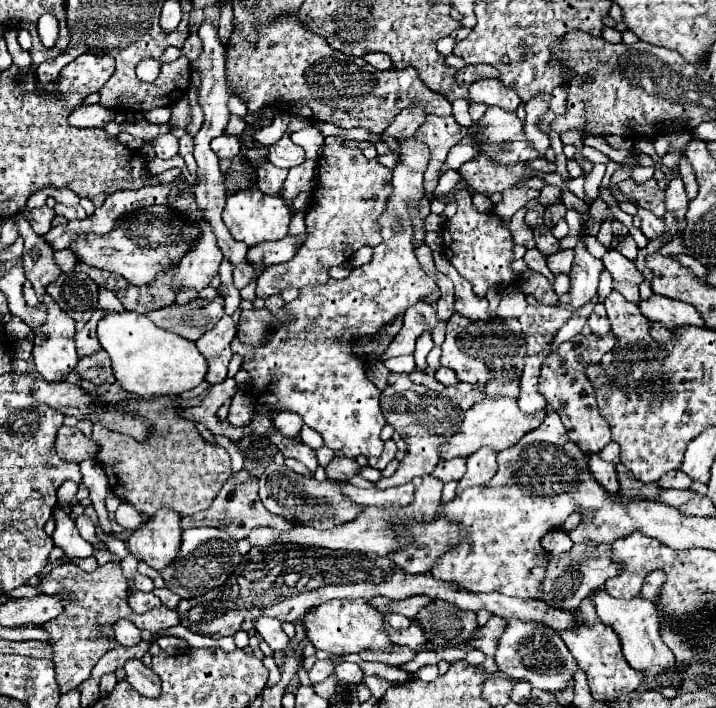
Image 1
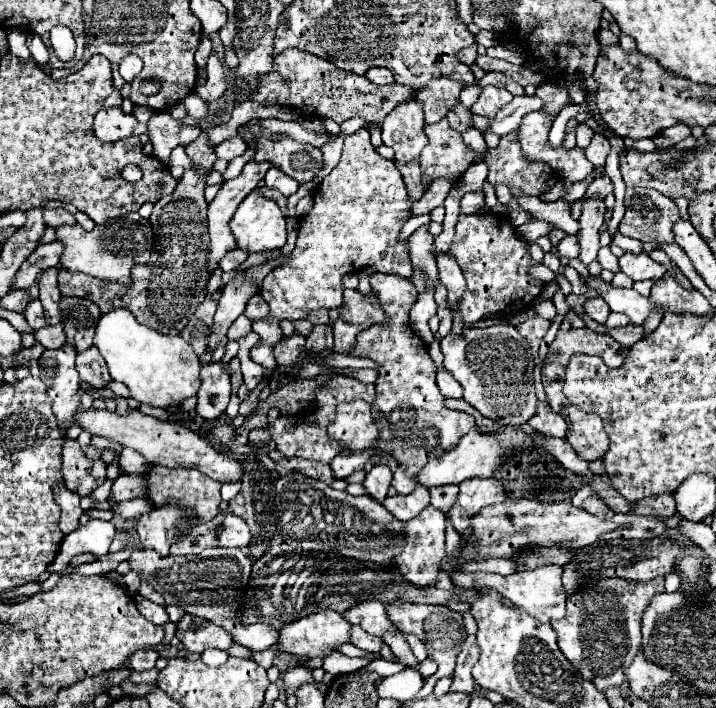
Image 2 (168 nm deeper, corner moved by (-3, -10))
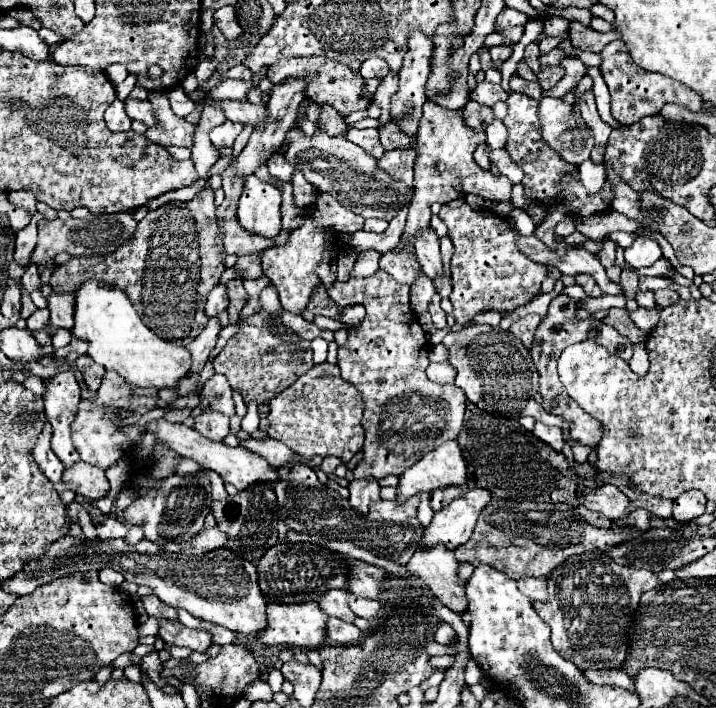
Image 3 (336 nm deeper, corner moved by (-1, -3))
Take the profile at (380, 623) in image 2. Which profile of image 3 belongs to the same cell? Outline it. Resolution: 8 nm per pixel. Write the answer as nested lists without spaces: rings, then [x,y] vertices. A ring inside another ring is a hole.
[[[330,589],[322,599],[318,599],[322,611],[326,611],[330,617],[338,617],[342,621],[352,623],[356,619],[354,611],[348,607],[348,597],[350,591],[340,591],[340,589]]]

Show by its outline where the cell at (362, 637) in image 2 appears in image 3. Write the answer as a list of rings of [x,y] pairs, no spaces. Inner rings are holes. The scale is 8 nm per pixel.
[[[330,617],[328,623],[328,643],[330,645],[350,645],[362,641],[362,631],[354,623],[344,623],[340,619]]]

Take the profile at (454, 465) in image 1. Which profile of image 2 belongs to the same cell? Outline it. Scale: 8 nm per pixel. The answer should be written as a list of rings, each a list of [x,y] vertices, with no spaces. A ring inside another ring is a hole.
[[[438,486],[438,488],[432,488],[430,496],[432,496],[432,504],[446,514],[452,508],[452,504],[456,502],[458,486]]]

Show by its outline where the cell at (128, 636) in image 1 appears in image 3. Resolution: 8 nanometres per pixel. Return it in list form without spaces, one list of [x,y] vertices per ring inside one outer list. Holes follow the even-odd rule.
[[[150,651],[148,655],[142,657],[142,663],[140,667],[148,673],[148,677],[158,685],[158,687],[164,687],[166,681],[160,677],[160,671],[162,671],[162,661],[158,659],[158,653],[156,651]]]

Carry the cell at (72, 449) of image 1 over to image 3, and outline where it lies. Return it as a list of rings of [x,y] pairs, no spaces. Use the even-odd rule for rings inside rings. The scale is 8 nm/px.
[[[78,461],[72,467],[66,467],[62,473],[62,483],[66,489],[80,493],[88,499],[100,499],[110,489],[104,469],[84,461]]]

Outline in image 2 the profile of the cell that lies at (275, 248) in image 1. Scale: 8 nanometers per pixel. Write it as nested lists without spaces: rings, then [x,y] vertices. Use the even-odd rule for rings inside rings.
[[[240,272],[228,286],[224,286],[222,298],[218,302],[218,310],[216,310],[216,316],[214,316],[212,332],[208,336],[208,350],[206,352],[212,352],[226,338],[230,324],[240,314],[244,314],[248,298],[256,292],[258,292],[256,286],[252,286],[250,282],[244,280],[244,272]]]

